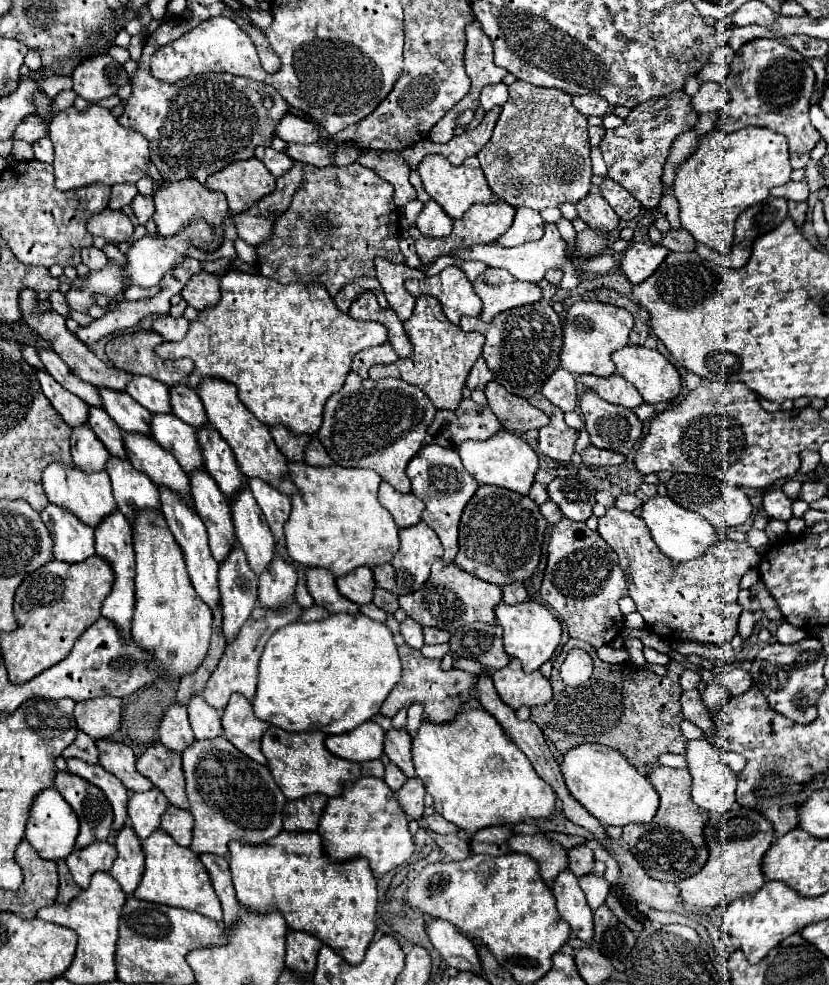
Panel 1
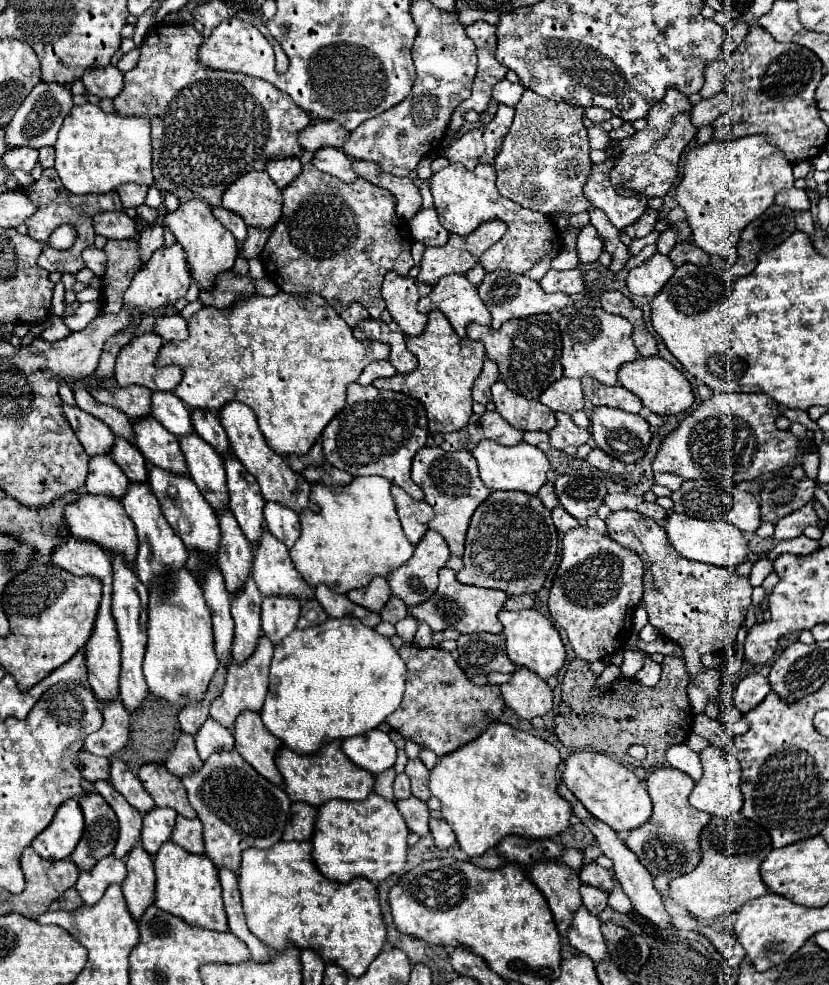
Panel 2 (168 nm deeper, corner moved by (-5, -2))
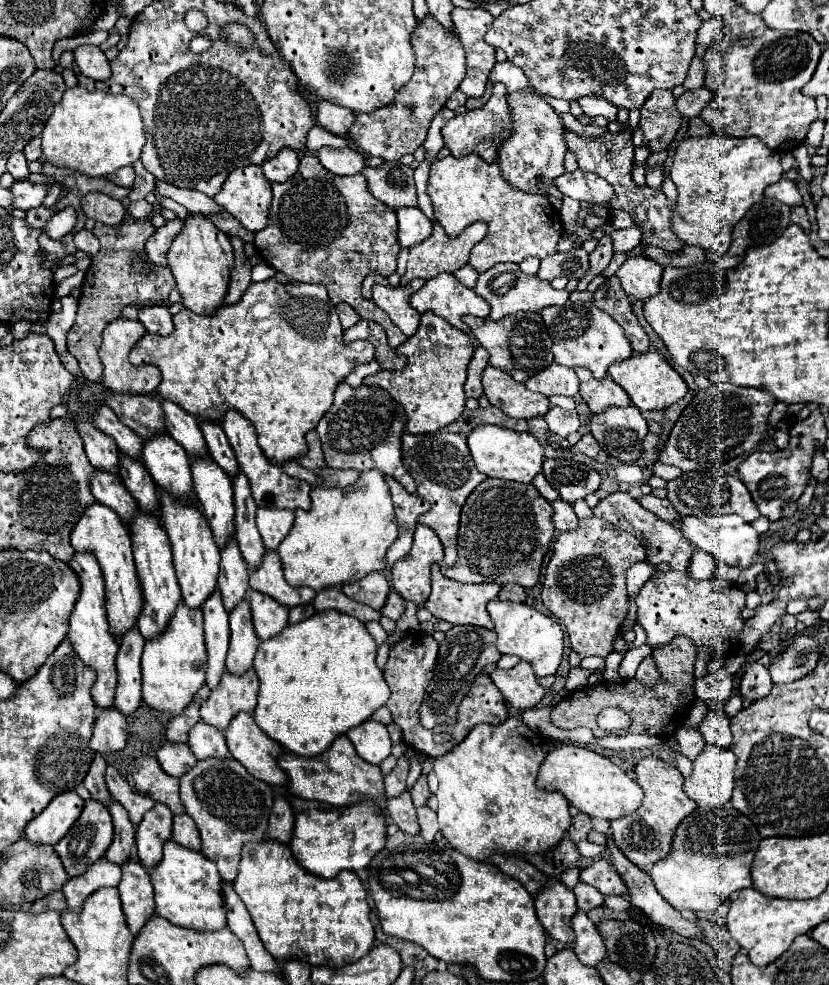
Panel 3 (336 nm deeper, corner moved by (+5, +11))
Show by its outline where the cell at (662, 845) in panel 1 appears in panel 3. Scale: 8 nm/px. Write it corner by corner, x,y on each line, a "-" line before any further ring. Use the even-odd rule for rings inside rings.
658,757
640,759
634,773
636,773
638,785
644,791
644,801
634,813
622,819
610,821
610,829
612,829
612,839
618,845
618,849
634,865
638,865
640,869
646,869
670,853
676,827
682,823
682,819
688,813
696,809
696,803
690,797
686,797
682,791
682,783
684,783
682,773
674,765

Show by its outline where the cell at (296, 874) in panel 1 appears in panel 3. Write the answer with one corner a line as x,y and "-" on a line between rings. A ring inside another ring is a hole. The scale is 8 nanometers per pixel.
266,839
242,847
242,861
238,867
238,877
234,881
234,891
244,901
264,947
280,963
296,957
300,961
308,961
310,965
340,967
344,963
358,961
372,949
374,925
370,921
366,887
354,871
340,871
334,879
316,877
298,865
288,845

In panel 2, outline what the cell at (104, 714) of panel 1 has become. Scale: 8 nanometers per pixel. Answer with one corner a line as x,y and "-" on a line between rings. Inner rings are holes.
120,700
106,702
102,704
102,716
104,724
98,732
90,734
86,738
84,750
96,756
110,758
112,754
120,752
128,744
128,734
130,734
130,714
122,706

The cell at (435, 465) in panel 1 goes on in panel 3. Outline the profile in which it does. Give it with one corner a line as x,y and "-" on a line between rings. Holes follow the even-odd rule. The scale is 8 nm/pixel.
446,429
430,433
430,435
404,433
402,435
402,459
404,459
406,469
412,473
418,485
416,493
430,503
430,511
420,515
418,523
432,527
438,533
444,545
442,565
450,567
456,563
456,535
458,535
460,509
466,497
474,491
478,483
486,479
486,475
474,467
474,461
466,445
466,437
460,433
450,433

